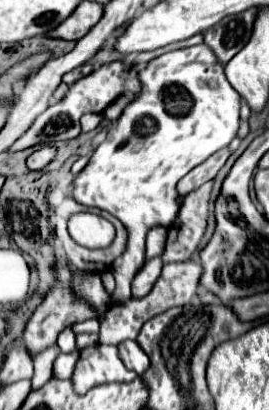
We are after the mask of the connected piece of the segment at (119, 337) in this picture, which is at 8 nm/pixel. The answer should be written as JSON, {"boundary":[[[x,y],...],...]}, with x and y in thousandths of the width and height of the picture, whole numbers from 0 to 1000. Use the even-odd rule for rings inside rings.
{"boundary":[[[725,634],[703,639],[632,641],[606,649],[599,668],[572,693],[561,712],[532,727],[480,727],[450,741],[420,741],[398,766],[390,766],[390,785],[375,785],[375,810],[368,810],[368,834],[375,839],[442,839],[457,829],[502,829],[524,795],[599,766],[606,756],[628,756],[643,746],[680,746],[703,741],[710,727],[732,717],[732,698],[740,698],[740,673],[747,673],[747,644]]]}

